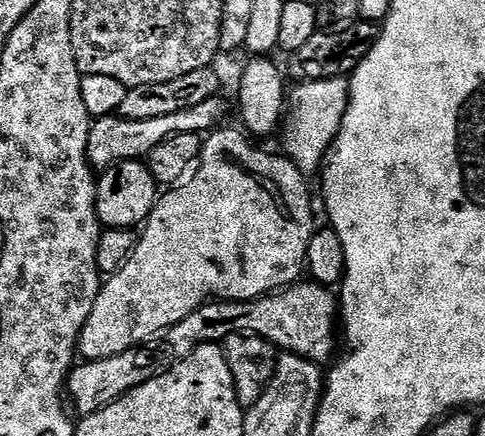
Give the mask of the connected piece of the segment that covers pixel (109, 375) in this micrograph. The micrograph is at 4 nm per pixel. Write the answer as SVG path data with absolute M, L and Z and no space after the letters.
M312 279L294 283L276 293L267 293L254 301L214 299L187 315L187 319L159 331L142 345L136 345L107 359L82 360L74 364L67 382L67 397L72 408L77 408L81 417L90 417L112 401L119 400L123 394L147 383L154 375L164 373L172 365L178 365L200 345L224 343L233 333L254 333L278 350L293 353L296 357L305 357L314 365L324 366L334 360L339 349L338 313L338 294L332 288Z

